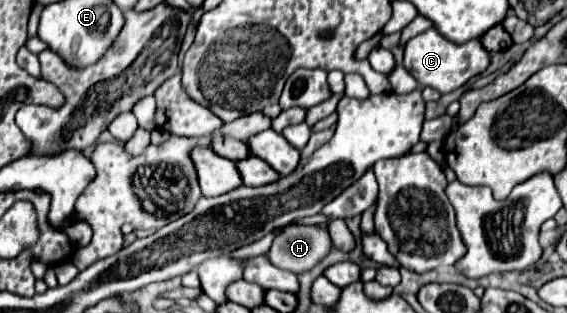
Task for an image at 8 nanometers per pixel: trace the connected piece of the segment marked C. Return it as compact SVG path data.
M433 27L417 37L413 37L405 47L405 69L415 77L415 81L421 87L433 87L439 93L451 93L459 87L463 87L471 77L481 75L491 63L489 53L483 49L479 41L471 43L451 43L449 39L443 39L439 31Z

